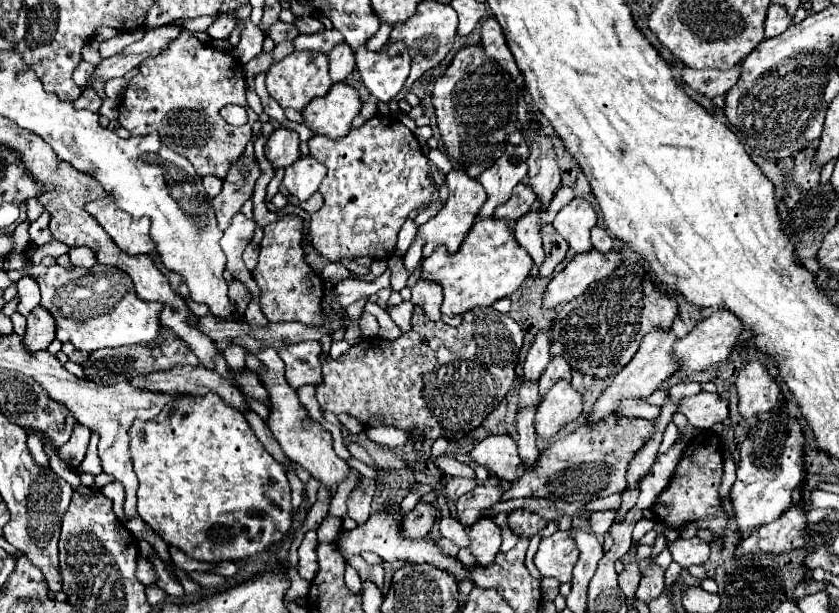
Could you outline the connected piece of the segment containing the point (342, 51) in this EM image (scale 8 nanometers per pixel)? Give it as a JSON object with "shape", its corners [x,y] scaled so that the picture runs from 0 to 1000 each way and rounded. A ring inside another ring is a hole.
{"shape":[[[411,67],[399,73],[395,80],[395,86],[392,86],[392,106],[395,106],[397,135],[411,132],[411,126],[418,122],[421,113],[423,113],[423,86],[421,86],[421,80]]]}

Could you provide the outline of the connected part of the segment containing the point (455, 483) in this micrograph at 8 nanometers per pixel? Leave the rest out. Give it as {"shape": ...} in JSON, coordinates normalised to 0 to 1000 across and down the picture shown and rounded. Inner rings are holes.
{"shape":[[[538,778],[530,798],[533,798],[535,814],[545,817],[545,811],[559,804],[559,801],[566,798],[566,794],[569,794],[569,785],[566,785],[564,778]]]}

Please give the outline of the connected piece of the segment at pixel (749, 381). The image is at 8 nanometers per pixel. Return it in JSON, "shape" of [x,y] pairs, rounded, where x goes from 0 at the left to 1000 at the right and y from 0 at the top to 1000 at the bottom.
{"shape":[[[902,586],[881,605],[876,628],[881,641],[881,670],[893,690],[902,687],[907,674],[917,674],[931,644],[924,615],[919,615],[914,599]]]}

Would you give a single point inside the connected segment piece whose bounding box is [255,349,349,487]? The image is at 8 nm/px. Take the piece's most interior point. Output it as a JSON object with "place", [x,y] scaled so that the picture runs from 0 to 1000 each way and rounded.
{"place":[361,718]}

